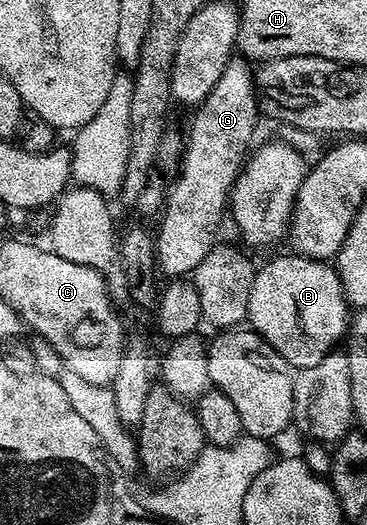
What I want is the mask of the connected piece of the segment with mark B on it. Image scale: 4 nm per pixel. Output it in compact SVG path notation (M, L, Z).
M291 254L276 256L269 264L255 269L252 285L248 294L248 319L251 331L261 336L269 346L288 364L289 369L299 370L318 366L322 358L345 339L350 324L350 305L344 298L344 287L340 285L340 276L331 263L311 260L308 256Z

